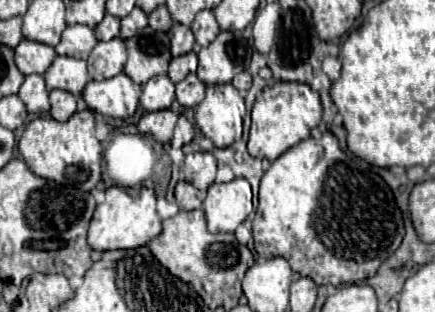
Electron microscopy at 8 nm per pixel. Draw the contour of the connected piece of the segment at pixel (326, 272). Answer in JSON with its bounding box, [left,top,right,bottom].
[254,132,404,286]

